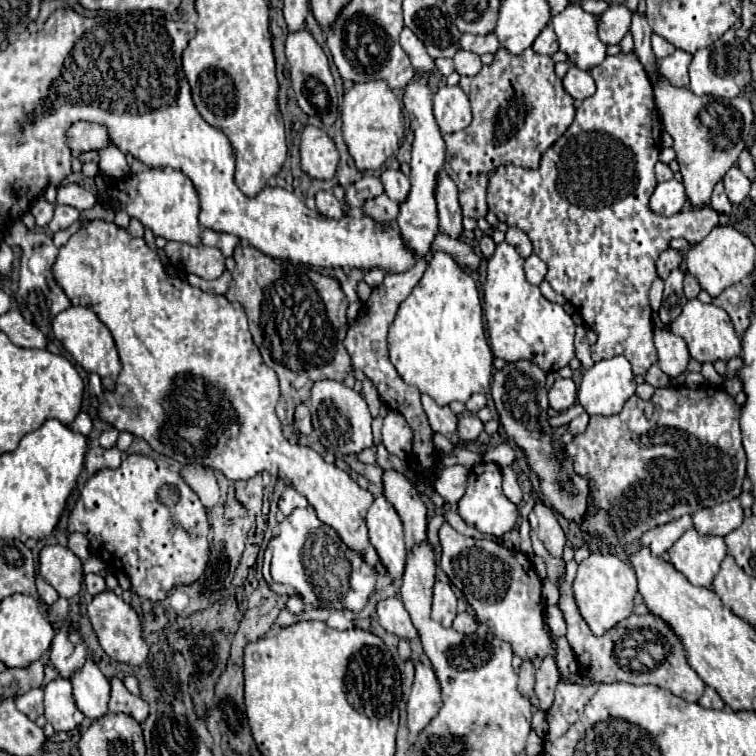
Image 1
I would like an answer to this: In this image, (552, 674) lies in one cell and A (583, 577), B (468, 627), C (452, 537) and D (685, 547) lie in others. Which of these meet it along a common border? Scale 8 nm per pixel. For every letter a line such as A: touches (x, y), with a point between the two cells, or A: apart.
A: apart
B: apart
C: touches (549, 655)
D: apart

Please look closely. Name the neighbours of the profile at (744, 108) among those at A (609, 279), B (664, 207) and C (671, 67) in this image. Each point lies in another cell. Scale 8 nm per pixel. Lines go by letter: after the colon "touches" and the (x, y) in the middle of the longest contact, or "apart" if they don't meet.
A: touches (655, 105)
B: touches (684, 191)
C: touches (671, 82)

